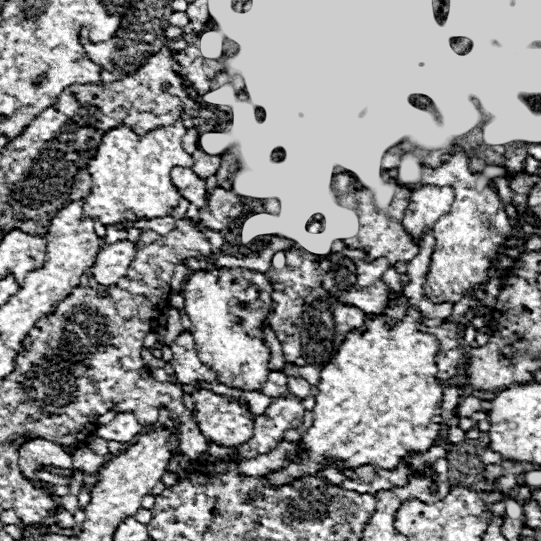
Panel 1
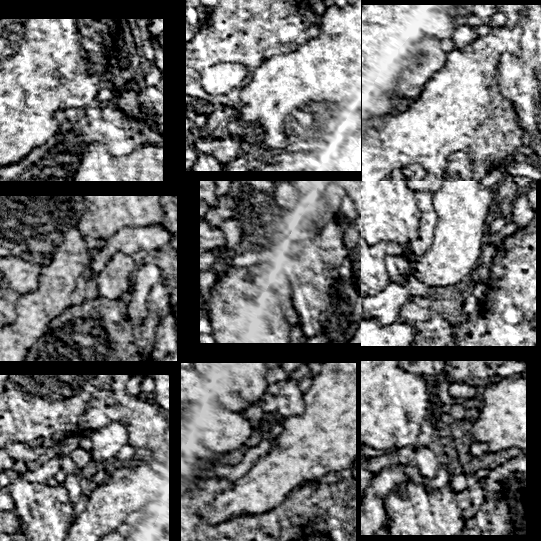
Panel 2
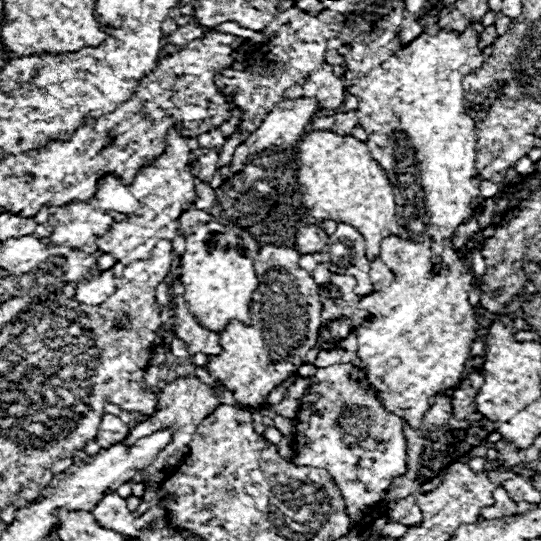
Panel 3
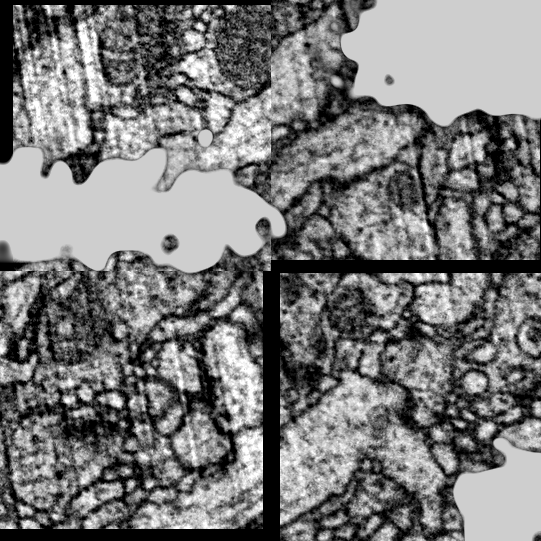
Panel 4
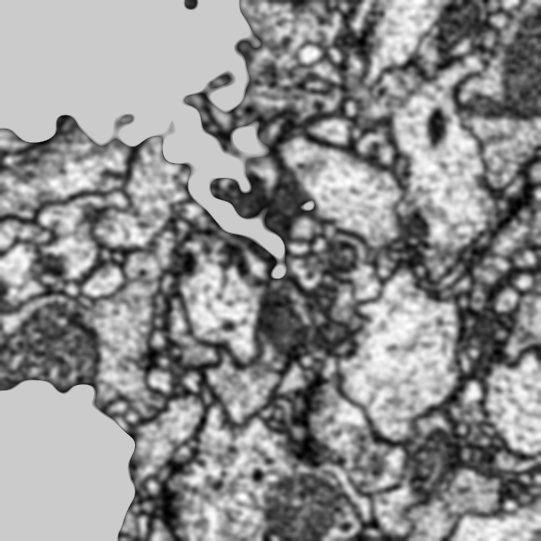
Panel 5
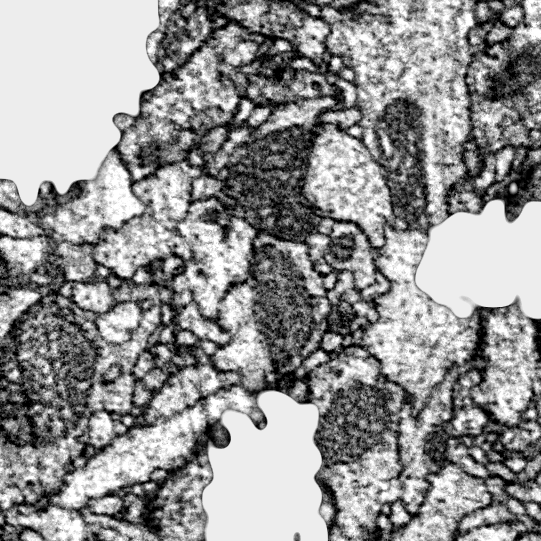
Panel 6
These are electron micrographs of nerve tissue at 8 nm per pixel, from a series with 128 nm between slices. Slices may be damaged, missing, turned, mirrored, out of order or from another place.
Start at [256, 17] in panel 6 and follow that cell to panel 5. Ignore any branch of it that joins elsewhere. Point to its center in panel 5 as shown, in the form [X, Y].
[267, 83]

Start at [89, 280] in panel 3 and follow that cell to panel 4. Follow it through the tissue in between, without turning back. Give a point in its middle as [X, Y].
[293, 82]

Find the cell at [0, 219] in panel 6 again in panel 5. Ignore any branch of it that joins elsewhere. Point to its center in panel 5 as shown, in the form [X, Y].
[10, 231]

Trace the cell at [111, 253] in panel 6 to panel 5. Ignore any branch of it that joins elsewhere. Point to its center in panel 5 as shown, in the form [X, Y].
[153, 189]

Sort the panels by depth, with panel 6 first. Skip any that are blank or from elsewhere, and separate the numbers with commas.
6, 3, 5, 1, 2, 4

